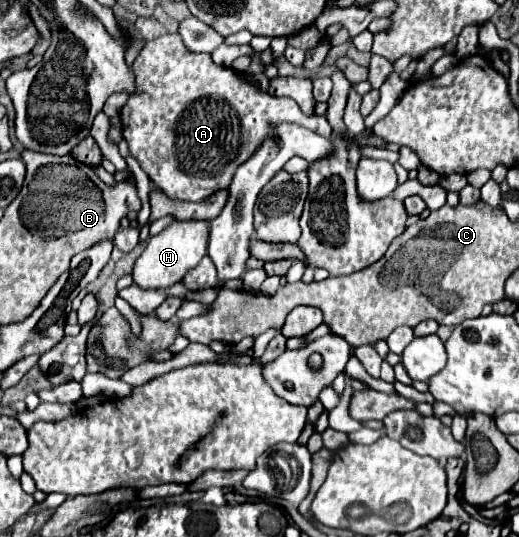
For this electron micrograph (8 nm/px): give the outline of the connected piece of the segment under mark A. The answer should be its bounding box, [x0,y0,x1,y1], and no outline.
[121,34,331,202]

